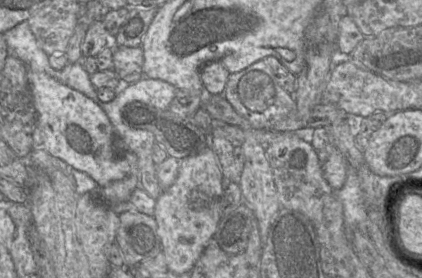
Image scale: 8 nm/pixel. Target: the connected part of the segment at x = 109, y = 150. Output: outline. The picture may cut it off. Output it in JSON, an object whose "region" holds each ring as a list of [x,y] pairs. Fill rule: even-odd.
{"region":[[[28,69],[30,93],[37,114],[33,132],[33,149],[44,150],[84,172],[100,187],[123,179],[130,170],[126,159],[116,155],[114,128],[103,109],[92,99],[44,72]]]}

